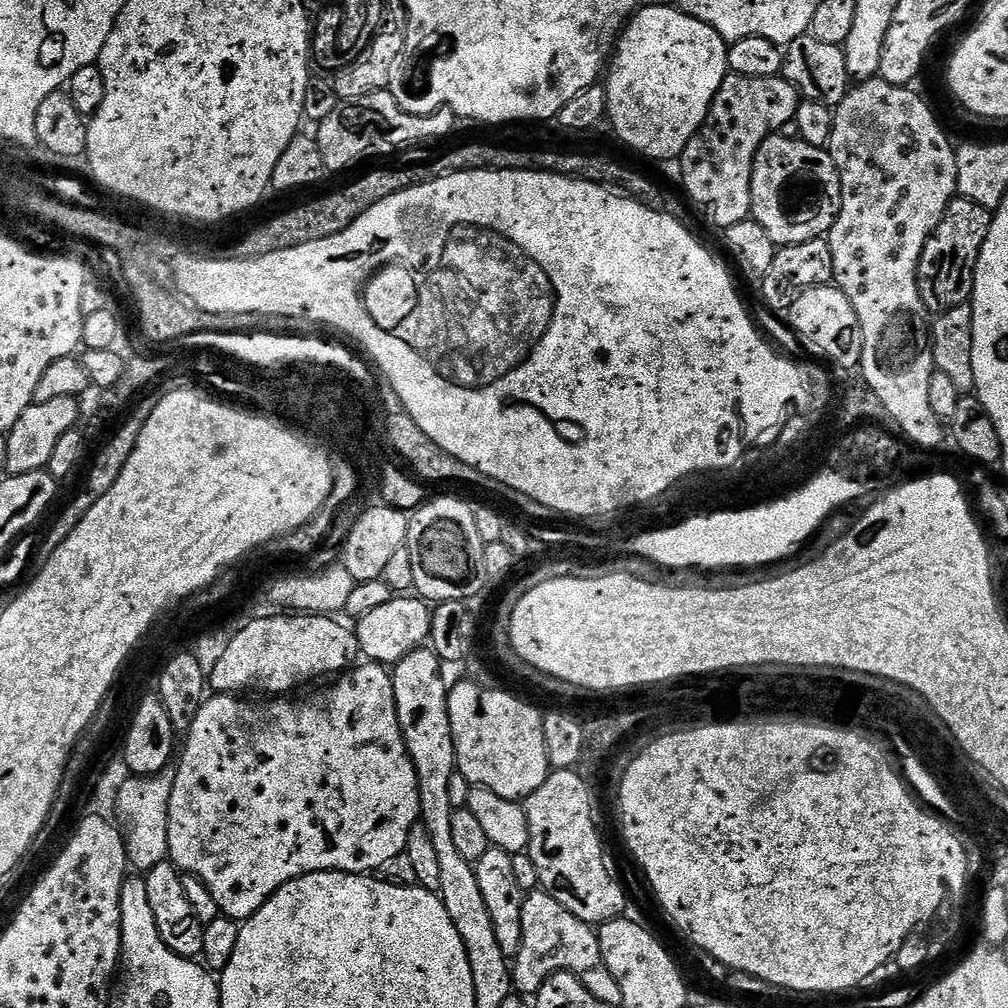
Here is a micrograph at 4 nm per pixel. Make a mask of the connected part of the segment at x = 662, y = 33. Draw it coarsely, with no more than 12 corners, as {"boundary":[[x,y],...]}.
{"boundary":[[641,7],[607,73],[624,144],[675,161],[729,76],[728,44]]}

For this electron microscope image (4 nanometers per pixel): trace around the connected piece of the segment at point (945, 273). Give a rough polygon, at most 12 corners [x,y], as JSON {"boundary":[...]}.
{"boundary":[[950,202],[922,250],[929,313],[971,301],[993,213]]}

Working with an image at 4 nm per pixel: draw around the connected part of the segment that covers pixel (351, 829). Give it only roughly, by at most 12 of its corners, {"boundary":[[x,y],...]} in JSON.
{"boundary":[[392,673],[212,694],[167,859],[251,916],[420,820]]}

